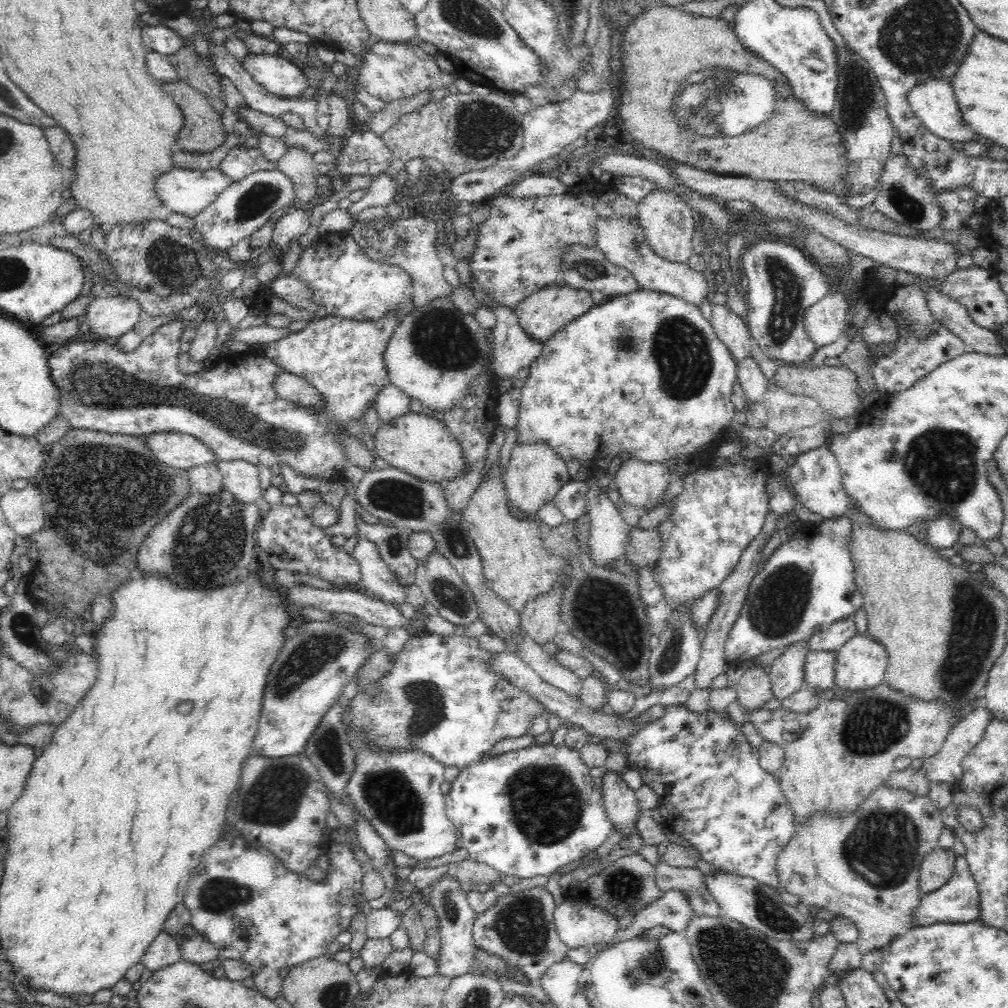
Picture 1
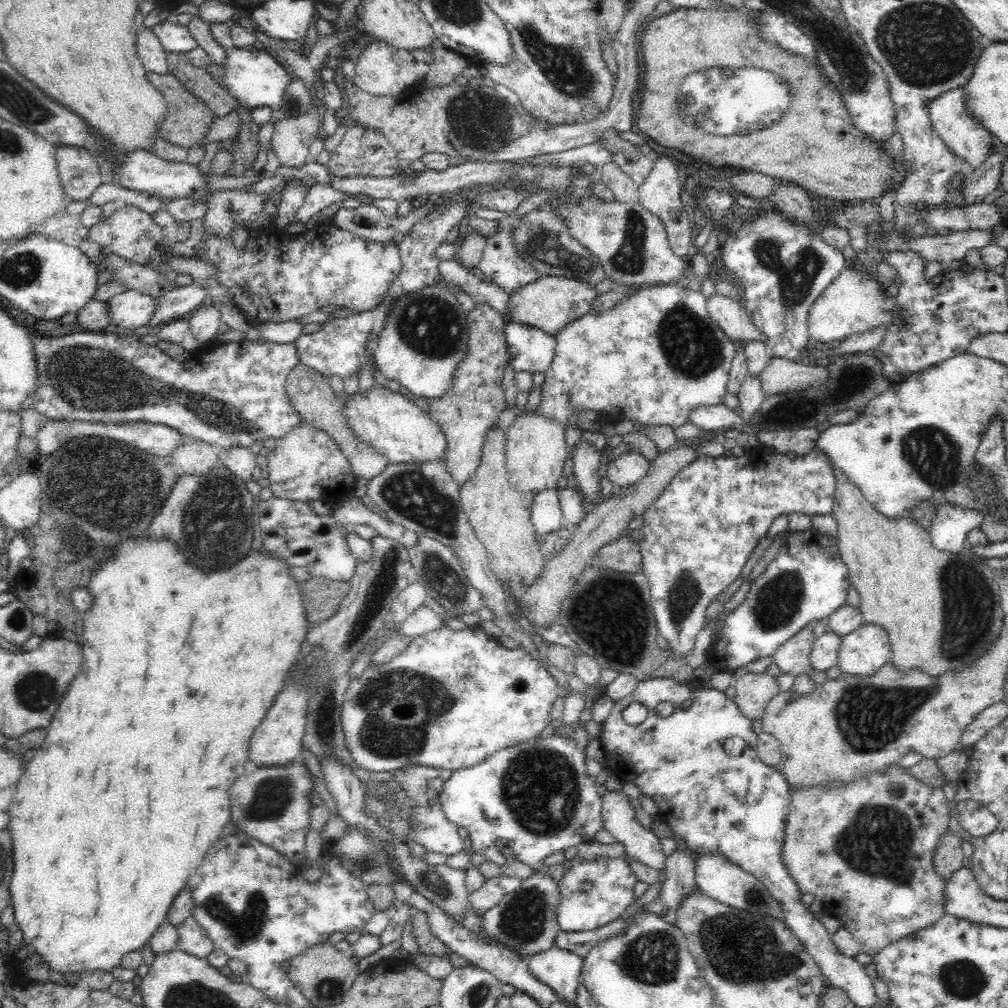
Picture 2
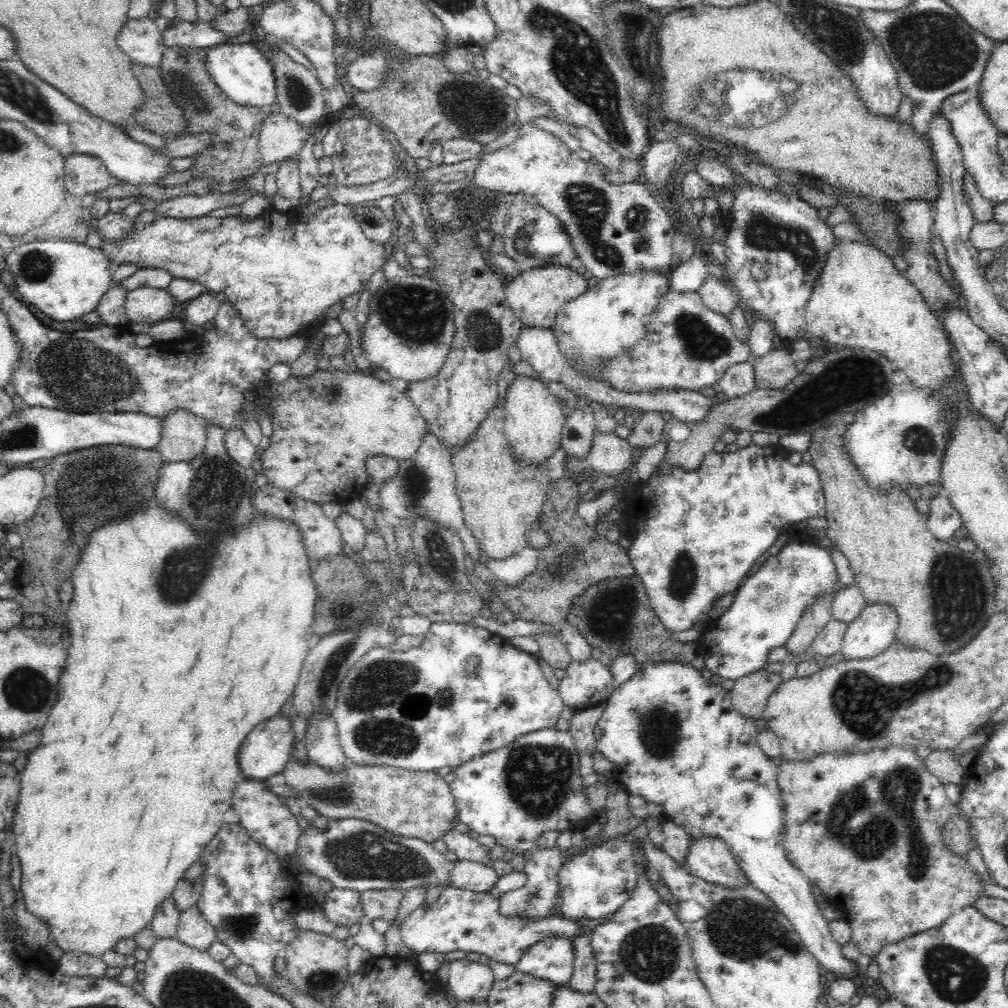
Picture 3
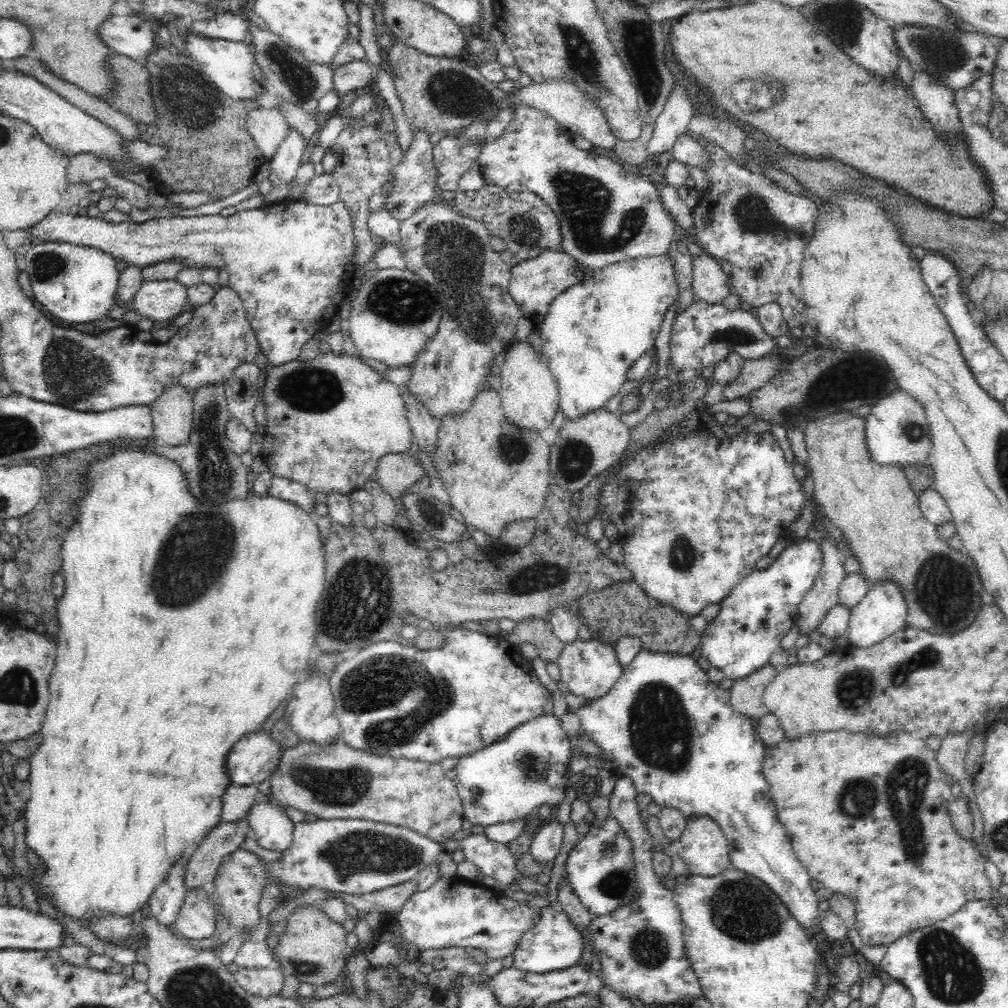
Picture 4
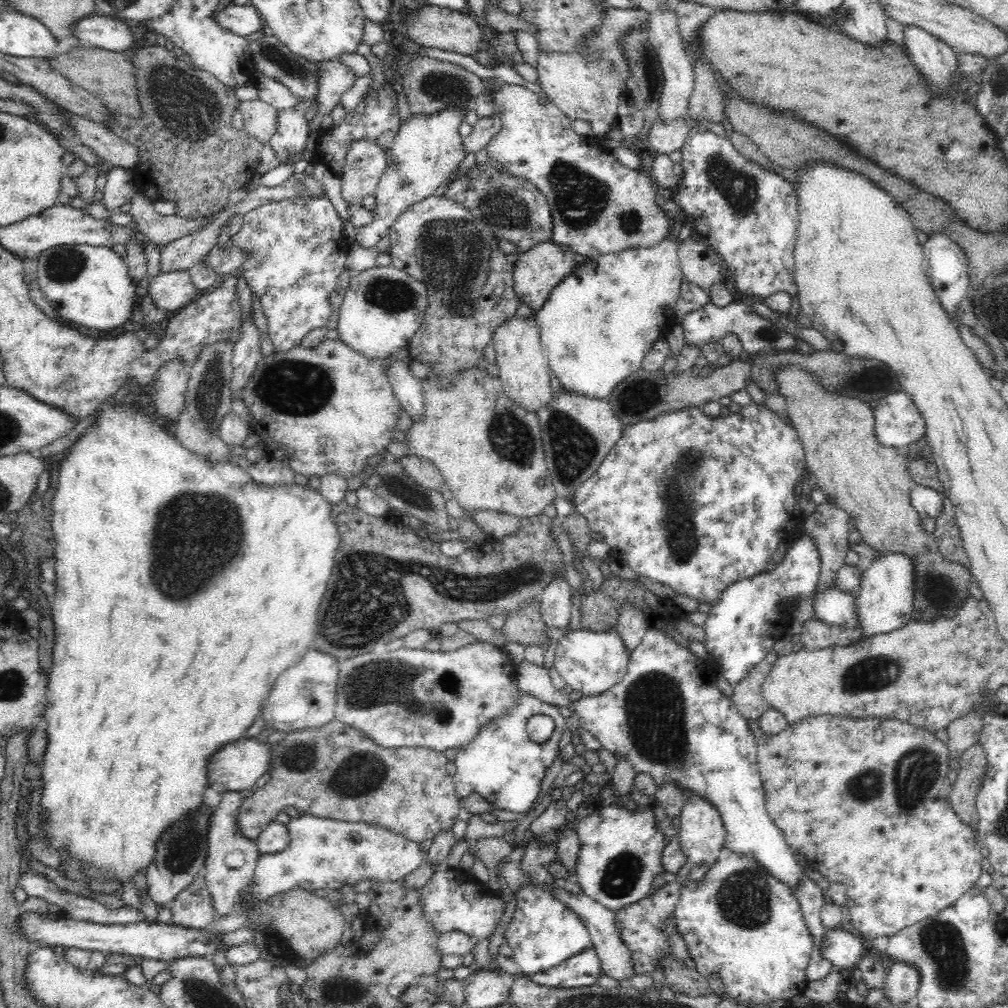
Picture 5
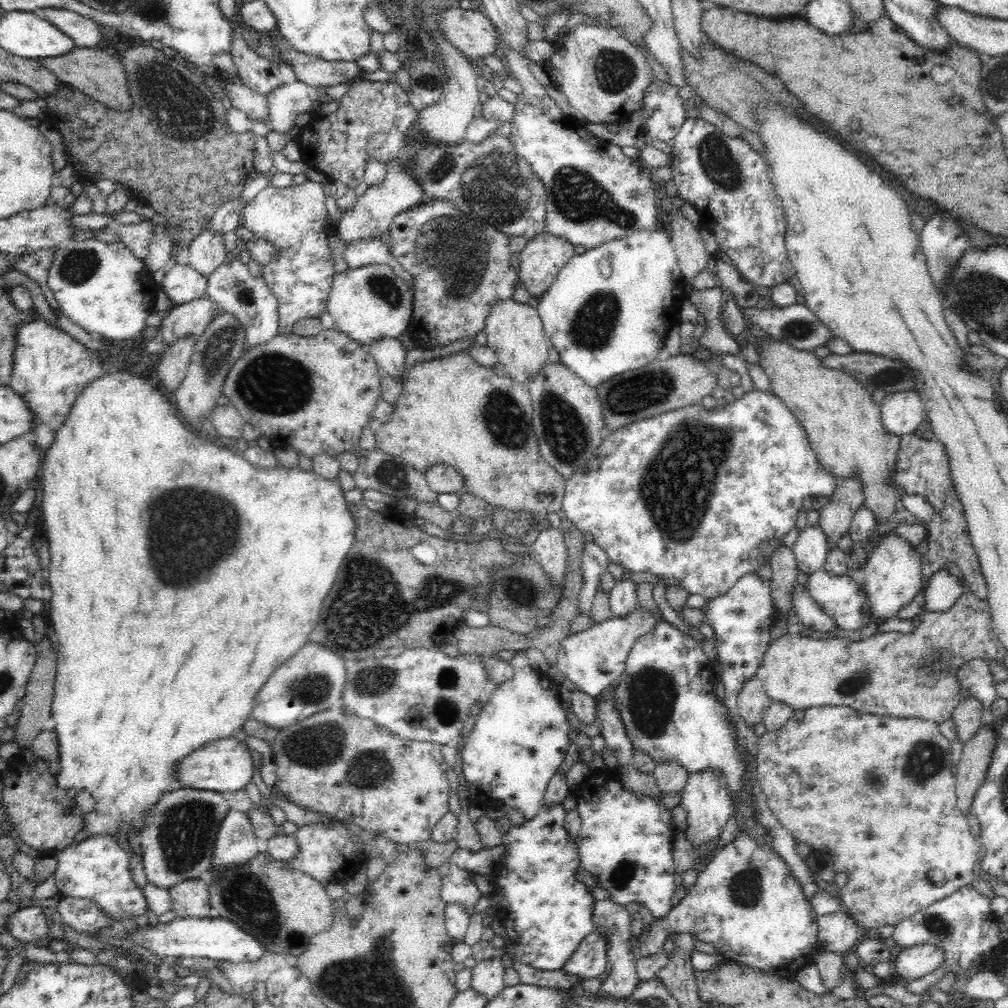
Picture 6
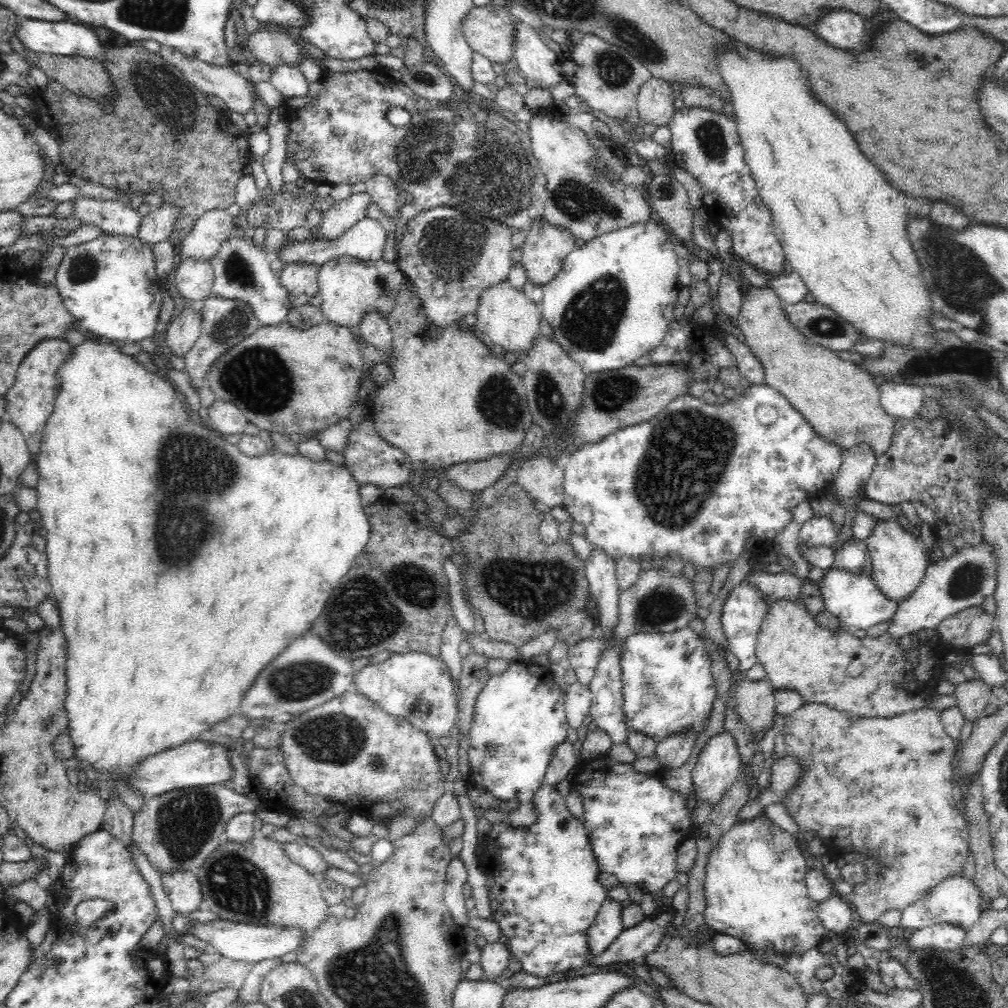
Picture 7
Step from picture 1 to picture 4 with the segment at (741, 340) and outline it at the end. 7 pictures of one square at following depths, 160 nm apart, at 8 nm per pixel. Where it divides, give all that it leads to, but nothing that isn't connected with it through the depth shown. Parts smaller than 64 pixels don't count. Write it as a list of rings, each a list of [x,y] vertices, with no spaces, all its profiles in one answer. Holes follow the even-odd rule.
[[[708,253],[693,258],[692,290],[697,300],[722,304],[732,293],[729,275],[722,271],[722,262]]]

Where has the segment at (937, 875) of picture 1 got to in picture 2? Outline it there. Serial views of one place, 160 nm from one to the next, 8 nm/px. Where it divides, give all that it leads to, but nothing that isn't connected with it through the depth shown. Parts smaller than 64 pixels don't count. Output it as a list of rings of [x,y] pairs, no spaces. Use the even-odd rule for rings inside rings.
[[[948,830],[948,832],[942,836],[936,847],[932,865],[934,865],[934,871],[936,871],[944,881],[947,881],[953,872],[964,864],[962,861],[964,860],[964,853],[962,853],[960,843],[961,838]]]

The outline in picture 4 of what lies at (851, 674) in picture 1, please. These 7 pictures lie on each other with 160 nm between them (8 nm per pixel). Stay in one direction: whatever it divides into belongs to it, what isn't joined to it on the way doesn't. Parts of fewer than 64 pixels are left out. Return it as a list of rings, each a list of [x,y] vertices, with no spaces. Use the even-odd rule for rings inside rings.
[[[881,582],[869,588],[865,597],[850,612],[847,640],[850,646],[870,648],[903,629],[906,625],[906,601],[894,582]]]

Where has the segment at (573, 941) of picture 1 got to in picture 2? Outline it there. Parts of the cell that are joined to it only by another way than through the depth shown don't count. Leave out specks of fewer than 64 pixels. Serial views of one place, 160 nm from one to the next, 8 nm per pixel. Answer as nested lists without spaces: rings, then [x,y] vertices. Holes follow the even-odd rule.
[[[626,855],[619,858],[599,858],[592,862],[574,860],[567,866],[568,872],[558,882],[561,899],[557,906],[557,922],[562,932],[592,932],[602,926],[608,926],[622,918],[622,914],[635,900],[633,892],[637,882],[630,871]]]

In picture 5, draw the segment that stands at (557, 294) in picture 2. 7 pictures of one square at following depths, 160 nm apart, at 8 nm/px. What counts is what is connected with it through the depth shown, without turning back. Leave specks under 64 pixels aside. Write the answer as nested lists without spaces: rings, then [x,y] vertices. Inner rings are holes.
[[[555,242],[540,243],[528,252],[520,254],[518,260],[513,264],[512,288],[518,298],[534,312],[538,312],[550,293],[577,267],[576,253],[570,248],[556,244]]]

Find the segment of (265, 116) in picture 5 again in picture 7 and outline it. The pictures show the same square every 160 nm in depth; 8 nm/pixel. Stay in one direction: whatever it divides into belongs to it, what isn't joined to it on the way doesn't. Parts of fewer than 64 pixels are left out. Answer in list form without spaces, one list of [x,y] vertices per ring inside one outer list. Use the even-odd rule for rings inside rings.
[[[161,46],[161,51],[158,52],[162,55],[162,58],[172,66],[182,71],[182,74],[186,77],[186,80],[190,81],[190,84],[196,86],[201,92],[206,95],[216,95],[220,97],[226,103],[227,107],[238,114],[246,114],[253,110],[254,100],[256,100],[255,88],[250,84],[240,73],[237,73],[232,67],[220,67],[205,62],[198,61],[198,59],[186,59],[186,56],[182,55],[178,49],[174,47]]]

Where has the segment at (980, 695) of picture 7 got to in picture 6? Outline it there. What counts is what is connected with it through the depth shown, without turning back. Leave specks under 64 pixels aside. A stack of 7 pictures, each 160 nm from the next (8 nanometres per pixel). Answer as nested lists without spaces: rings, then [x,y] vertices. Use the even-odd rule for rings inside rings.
[[[974,697],[964,698],[954,710],[951,720],[956,727],[956,739],[964,744],[982,727],[982,704]]]

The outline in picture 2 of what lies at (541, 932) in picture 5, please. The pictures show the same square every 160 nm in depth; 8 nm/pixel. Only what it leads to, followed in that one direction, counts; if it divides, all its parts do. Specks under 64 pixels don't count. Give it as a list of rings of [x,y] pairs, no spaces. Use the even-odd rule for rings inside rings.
[[[556,947],[536,954],[526,962],[530,973],[550,988],[559,1000],[575,1006],[581,984],[582,959]]]

